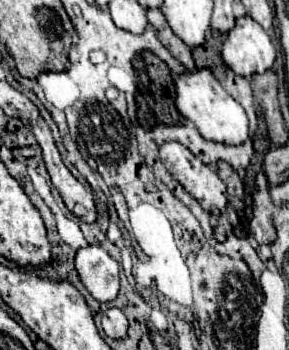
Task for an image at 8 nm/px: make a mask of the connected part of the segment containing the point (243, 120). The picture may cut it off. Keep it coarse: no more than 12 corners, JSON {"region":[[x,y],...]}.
{"region":[[209,68],[175,80],[177,110],[203,138],[247,140],[247,114]]}

